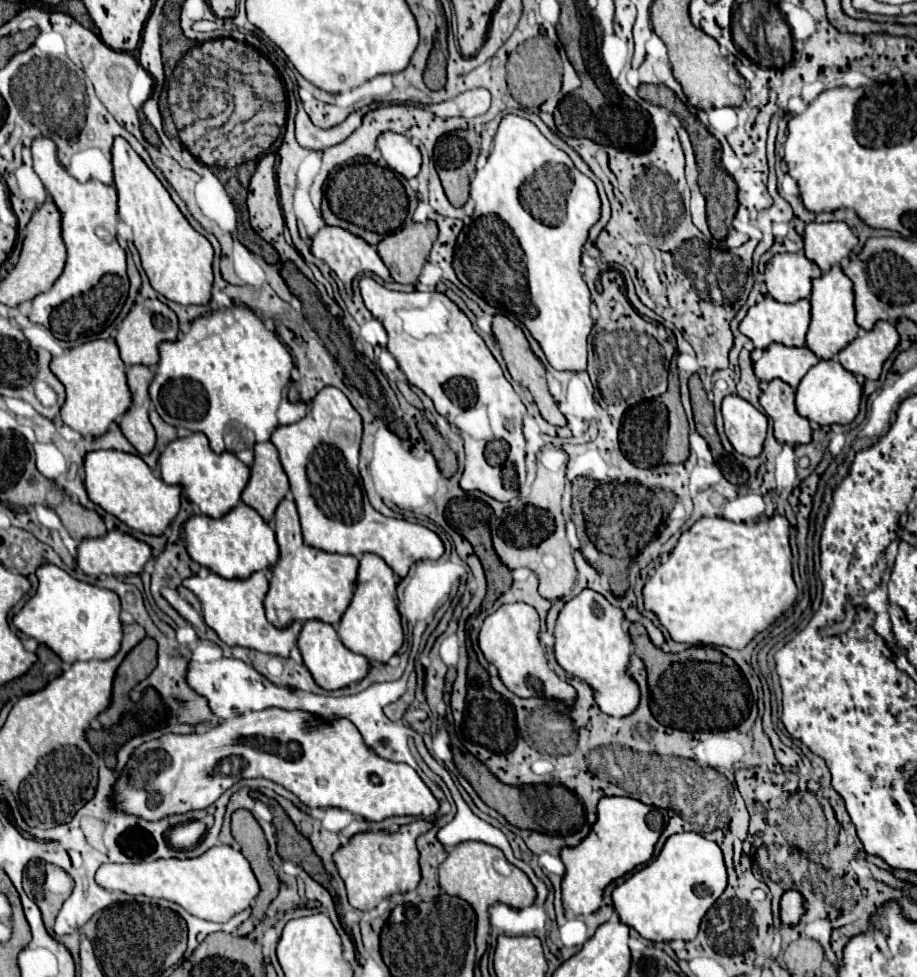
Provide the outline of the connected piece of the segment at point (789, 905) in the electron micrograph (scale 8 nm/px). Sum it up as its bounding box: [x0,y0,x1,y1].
[780,891,804,923]

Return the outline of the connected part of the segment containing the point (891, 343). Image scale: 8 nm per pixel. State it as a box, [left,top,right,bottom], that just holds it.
[840,321,900,381]

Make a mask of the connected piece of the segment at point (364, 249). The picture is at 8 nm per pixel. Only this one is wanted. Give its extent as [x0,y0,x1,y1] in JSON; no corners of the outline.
[310,227,390,295]

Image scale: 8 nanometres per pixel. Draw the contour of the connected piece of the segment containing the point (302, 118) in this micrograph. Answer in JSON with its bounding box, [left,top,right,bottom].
[296,103,368,149]

